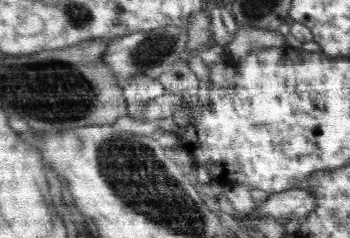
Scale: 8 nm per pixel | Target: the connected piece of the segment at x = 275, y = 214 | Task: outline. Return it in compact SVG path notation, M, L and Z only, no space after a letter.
M289 189L270 194L263 205L256 206L256 215L271 217L273 222L283 222L288 217L303 220L316 205L316 199L308 189Z

